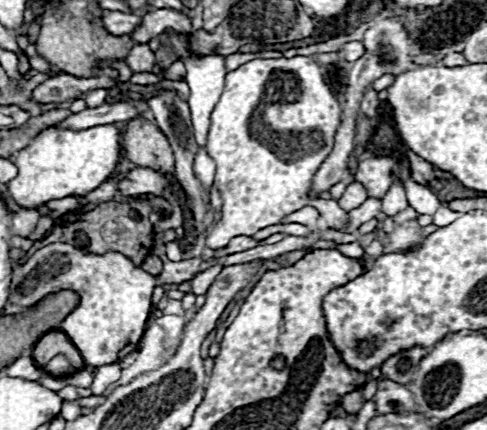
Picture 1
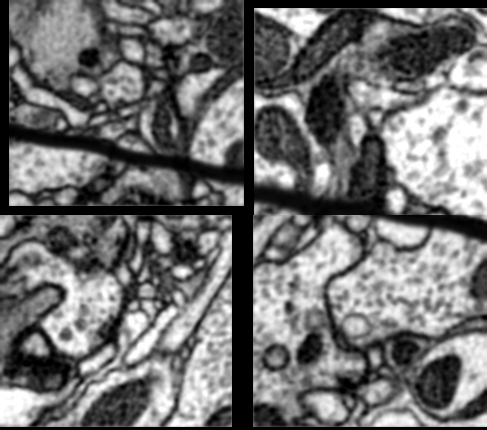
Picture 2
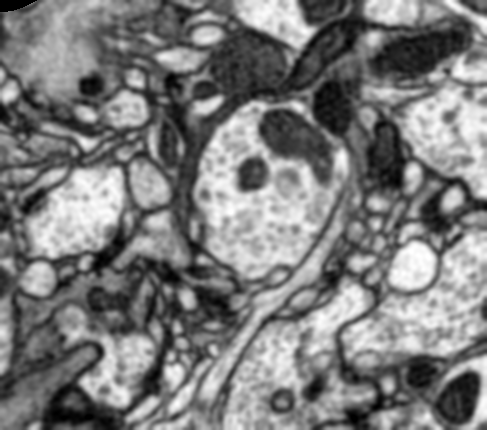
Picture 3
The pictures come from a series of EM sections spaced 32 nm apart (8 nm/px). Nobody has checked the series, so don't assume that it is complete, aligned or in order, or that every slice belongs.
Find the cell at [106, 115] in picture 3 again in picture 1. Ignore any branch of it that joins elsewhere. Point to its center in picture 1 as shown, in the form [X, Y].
[141, 61]

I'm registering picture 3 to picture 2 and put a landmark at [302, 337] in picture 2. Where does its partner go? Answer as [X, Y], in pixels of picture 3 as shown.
[307, 379]

